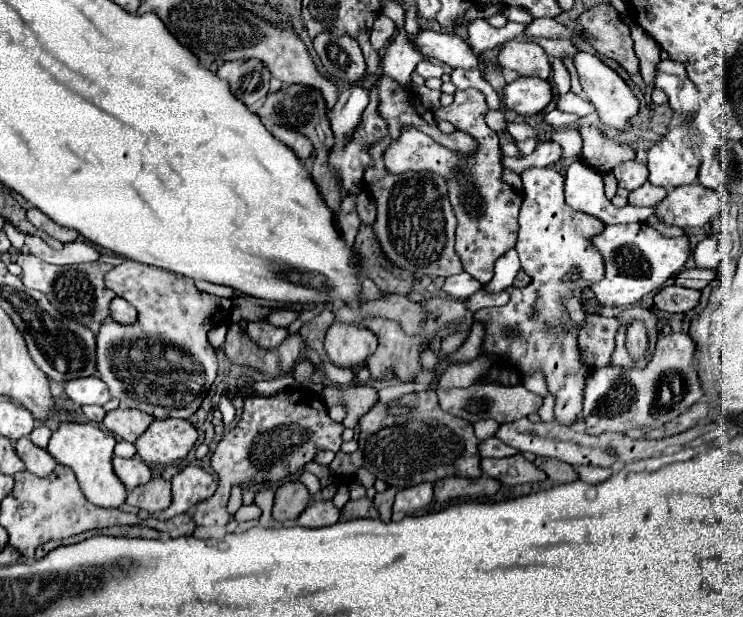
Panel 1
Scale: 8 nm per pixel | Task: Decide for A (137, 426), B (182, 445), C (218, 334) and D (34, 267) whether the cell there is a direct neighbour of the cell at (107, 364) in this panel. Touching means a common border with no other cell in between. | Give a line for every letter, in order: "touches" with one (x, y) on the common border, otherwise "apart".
A: touches (139, 410)
B: touches (172, 417)
C: touches (208, 340)
D: touches (107, 272)

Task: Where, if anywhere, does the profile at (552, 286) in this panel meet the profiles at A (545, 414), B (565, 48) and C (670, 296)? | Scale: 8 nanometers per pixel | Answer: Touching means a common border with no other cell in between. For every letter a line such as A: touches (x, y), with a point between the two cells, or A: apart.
A: touches (554, 405)
B: apart
C: apart

